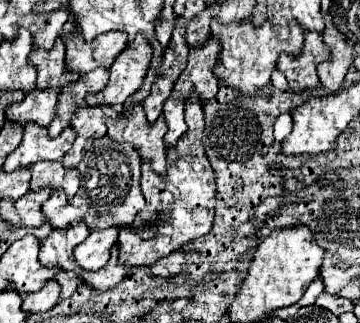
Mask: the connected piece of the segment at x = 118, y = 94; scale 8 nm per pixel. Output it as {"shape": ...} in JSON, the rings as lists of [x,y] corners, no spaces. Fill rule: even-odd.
{"shape":[[[138,36],[132,44],[126,46],[126,50],[120,52],[116,62],[110,68],[110,82],[108,86],[98,94],[88,94],[86,106],[118,106],[124,104],[130,96],[134,96],[146,76],[146,70],[150,66],[152,48],[148,42],[144,42],[142,36]]]}

